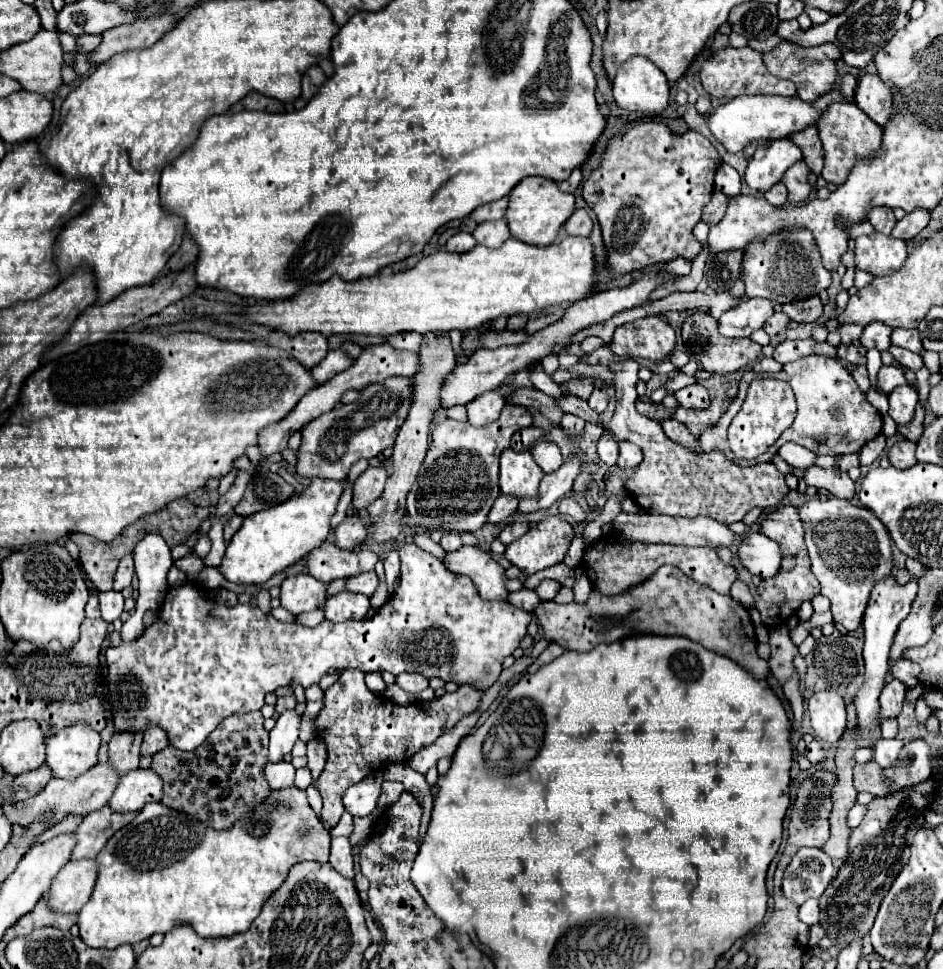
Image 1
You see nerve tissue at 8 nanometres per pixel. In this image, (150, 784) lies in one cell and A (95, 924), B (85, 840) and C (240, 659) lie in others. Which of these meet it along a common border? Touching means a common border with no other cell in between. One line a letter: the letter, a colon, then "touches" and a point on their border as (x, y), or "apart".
A: touches (149, 803)
B: touches (121, 811)
C: apart

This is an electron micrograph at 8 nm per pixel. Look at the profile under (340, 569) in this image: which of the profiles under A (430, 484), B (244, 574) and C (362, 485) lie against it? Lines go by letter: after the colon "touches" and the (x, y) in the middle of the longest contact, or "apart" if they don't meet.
A: apart
B: touches (316, 547)
C: apart

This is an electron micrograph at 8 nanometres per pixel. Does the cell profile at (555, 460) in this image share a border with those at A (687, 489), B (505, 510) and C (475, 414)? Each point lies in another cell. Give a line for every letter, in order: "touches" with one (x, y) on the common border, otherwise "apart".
A: apart
B: apart
C: apart

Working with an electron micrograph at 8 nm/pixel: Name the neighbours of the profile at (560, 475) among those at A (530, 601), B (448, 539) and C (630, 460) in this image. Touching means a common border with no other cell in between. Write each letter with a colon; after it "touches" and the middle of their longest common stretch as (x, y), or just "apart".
A: apart
B: apart
C: apart

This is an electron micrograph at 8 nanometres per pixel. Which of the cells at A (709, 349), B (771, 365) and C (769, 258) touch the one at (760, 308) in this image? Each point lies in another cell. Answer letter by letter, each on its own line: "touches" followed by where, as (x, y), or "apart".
A: touches (729, 337)
B: apart
C: touches (760, 297)

